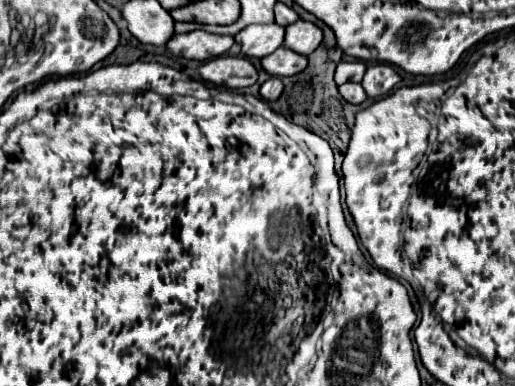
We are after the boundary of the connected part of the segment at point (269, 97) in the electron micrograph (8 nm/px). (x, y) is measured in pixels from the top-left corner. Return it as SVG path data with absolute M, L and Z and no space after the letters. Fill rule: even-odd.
M270 77L270 79L260 87L260 95L262 95L262 99L266 99L266 101L276 101L276 99L282 95L282 89L284 89L282 81L280 81L278 77Z

